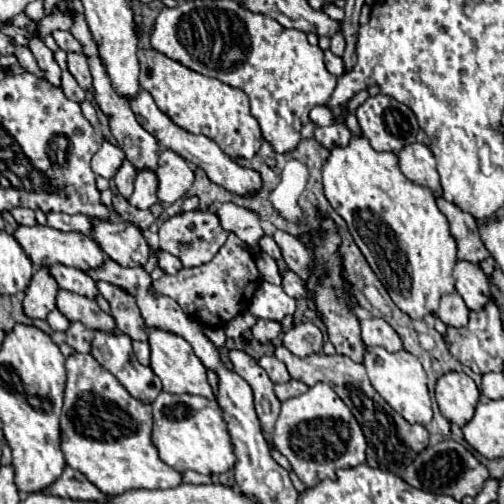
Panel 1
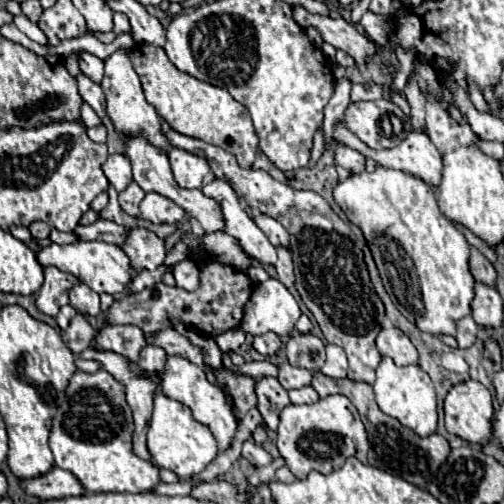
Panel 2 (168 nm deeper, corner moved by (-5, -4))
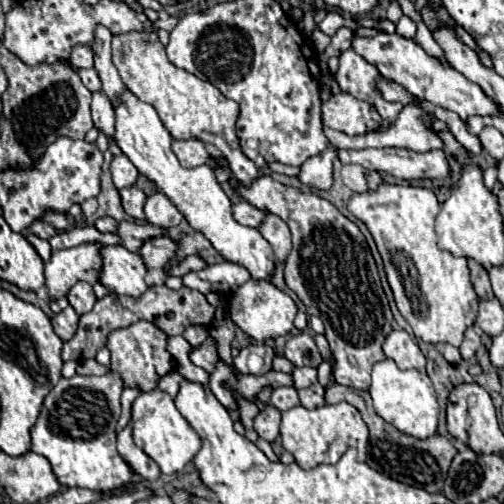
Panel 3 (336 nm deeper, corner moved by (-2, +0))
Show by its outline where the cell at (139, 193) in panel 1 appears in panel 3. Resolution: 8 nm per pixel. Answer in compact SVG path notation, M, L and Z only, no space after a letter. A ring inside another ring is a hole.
M159 191L149 195L145 203L145 215L147 215L147 221L157 227L175 227L183 219L179 209Z

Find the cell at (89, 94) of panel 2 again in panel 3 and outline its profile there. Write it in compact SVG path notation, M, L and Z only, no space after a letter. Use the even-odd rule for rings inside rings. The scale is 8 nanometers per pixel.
M93 93L93 101L91 101L91 111L93 111L93 123L95 127L105 133L109 139L113 139L115 135L115 111L111 107L111 101L107 99L107 95Z

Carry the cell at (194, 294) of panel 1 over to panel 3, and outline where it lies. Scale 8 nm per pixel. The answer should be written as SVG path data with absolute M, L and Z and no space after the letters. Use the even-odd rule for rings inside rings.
M155 285L155 287L149 287L139 299L107 293L103 299L97 299L95 307L89 313L79 317L79 327L77 327L75 335L63 343L61 359L63 361L93 359L95 353L101 347L105 347L111 331L121 329L121 327L129 327L141 319L155 323L167 335L181 335L189 325L209 327L213 323L213 313L215 313L215 307L209 305L205 295L199 291L187 291L187 287L181 287L175 291L175 289L169 289L165 285Z

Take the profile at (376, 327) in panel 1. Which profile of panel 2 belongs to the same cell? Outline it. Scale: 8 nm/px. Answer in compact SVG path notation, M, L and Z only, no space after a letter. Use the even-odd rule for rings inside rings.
M396 327L390 329L382 329L376 337L376 349L386 355L392 357L396 365L410 365L418 361L418 351L412 345L412 341Z

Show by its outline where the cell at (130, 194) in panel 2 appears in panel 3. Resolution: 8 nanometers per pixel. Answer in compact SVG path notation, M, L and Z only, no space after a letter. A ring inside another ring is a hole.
M127 187L127 189L121 189L121 201L123 201L123 207L125 207L125 213L129 217L135 217L139 221L145 221L145 213L143 213L143 205L147 201L147 195L137 189L137 187Z

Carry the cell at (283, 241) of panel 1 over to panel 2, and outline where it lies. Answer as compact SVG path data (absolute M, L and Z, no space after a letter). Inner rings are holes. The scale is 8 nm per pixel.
M256 215L254 221L264 231L264 235L270 239L270 243L274 247L280 245L280 247L286 247L290 251L290 235L288 235L288 231L276 219L272 219L268 215Z

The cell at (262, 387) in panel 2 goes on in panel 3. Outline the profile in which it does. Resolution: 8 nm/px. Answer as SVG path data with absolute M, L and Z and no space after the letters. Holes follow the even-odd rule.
M277 387L277 389L273 389L271 405L275 405L281 411L287 411L291 407L297 407L299 405L297 389L295 387Z

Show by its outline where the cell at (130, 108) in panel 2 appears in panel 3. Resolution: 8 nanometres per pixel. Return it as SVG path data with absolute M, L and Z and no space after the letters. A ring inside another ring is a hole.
M131 91L123 93L123 103L115 109L115 117L117 117L115 143L119 145L119 149L129 157L129 161L139 169L141 175L145 175L151 183L157 185L161 193L167 195L167 199L189 221L189 225L195 231L203 233L217 249L217 253L223 255L223 259L245 267L251 273L251 279L255 281L271 279L275 271L275 255L271 245L263 239L263 235L257 229L235 223L231 215L231 201L217 183L211 167L209 165L201 165L195 169L181 167L179 159L171 151L173 137L163 127L157 111L151 105L139 101Z

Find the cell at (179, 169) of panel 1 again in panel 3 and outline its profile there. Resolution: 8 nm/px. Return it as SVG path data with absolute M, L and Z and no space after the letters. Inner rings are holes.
M183 139L173 141L173 153L177 155L179 163L187 169L205 165L209 161L209 151L201 139Z

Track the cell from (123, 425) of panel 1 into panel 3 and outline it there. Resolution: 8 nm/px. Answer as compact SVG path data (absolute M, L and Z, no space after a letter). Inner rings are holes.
M105 373L101 377L83 377L75 375L71 379L59 379L59 383L51 389L51 393L45 397L41 413L31 427L31 451L43 455L57 477L57 481L65 487L85 487L91 491L109 491L115 487L121 487L129 483L133 477L133 471L127 467L123 457L117 453L117 435L115 435L115 425L121 415L121 397L123 391L123 381L115 373Z

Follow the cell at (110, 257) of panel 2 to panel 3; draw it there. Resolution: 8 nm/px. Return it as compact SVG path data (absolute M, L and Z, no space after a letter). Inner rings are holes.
M103 247L103 273L101 283L117 293L127 297L139 297L145 293L145 263L139 253L131 253L125 247Z

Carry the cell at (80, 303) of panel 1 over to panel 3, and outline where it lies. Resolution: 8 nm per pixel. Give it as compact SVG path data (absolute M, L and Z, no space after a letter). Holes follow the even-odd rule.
M139 321L131 327L113 331L107 341L107 347L111 351L111 371L121 375L125 387L135 387L139 391L155 389L159 379L177 367L177 361L167 351L167 341L169 335L149 321Z

